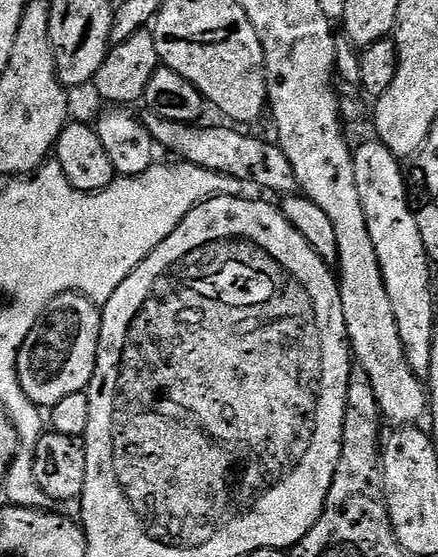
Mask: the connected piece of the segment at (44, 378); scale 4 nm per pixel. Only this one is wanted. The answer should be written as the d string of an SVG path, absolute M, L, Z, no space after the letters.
M61 293L48 303L20 347L18 378L32 404L53 407L67 395L85 393L96 371L102 311L82 293Z

